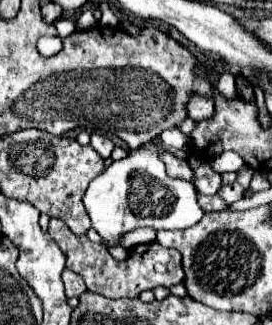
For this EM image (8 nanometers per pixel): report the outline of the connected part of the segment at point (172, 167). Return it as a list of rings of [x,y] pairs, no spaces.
[[[162,155],[162,161],[166,161],[166,169],[168,169],[170,177],[174,177],[174,179],[186,179],[186,181],[194,183],[194,173],[190,171],[188,161],[178,159],[174,155]]]

